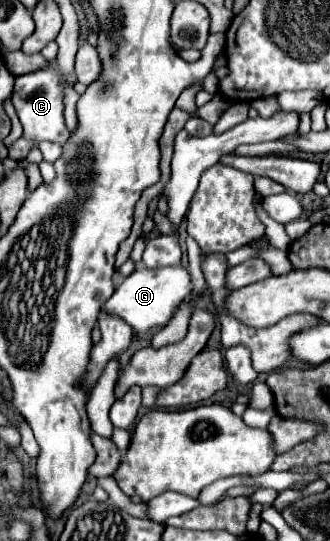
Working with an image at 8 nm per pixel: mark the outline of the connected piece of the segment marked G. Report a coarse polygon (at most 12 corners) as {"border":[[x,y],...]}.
{"border":[[136,267],[102,313],[134,333],[166,325],[190,295],[184,267]]}

